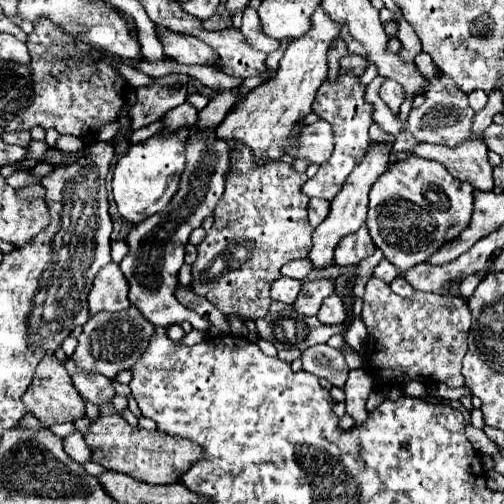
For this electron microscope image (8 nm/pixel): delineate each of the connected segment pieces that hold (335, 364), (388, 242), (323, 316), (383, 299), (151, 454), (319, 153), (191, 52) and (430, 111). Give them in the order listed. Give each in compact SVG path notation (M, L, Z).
M314 345L312 349L306 349L302 353L302 363L308 373L316 373L316 377L324 377L334 387L344 389L350 369L338 349L332 349L328 345Z
M408 155L404 161L394 163L378 181L372 185L370 191L370 205L368 205L368 231L374 239L374 245L384 253L384 257L398 267L398 271L408 271L418 263L424 263L432 253L436 253L444 243L454 241L460 233L470 225L474 207L474 189L470 183L462 183L452 177L444 165Z
M332 295L324 301L324 305L318 311L318 319L324 325L340 325L344 321L344 305L338 295Z
M372 277L366 283L362 321L368 329L368 351L364 353L364 369L372 375L374 389L382 389L382 385L404 387L408 381L418 381L424 385L446 385L452 389L464 385L460 369L470 331L470 311L462 297L436 295L424 291L414 291L412 297L400 297L392 293L386 281Z
M112 403L100 407L100 419L90 425L90 431L84 435L84 439L92 449L92 461L100 463L106 469L128 473L130 477L152 485L178 483L180 477L188 471L188 465L192 465L196 457L200 457L200 449L196 449L192 441L184 441L182 437L168 437L160 431L130 427L124 417L116 413Z
M326 121L304 125L296 135L282 139L282 149L292 159L306 159L310 163L324 163L332 153L332 133Z
M158 29L158 37L164 37L164 41L168 41L168 45L164 45L164 55L174 57L178 63L208 65L208 67L214 67L214 69L222 67L216 51L196 37L172 33L168 29Z
M434 85L426 93L426 101L420 107L410 109L408 115L408 131L420 141L420 143L440 143L440 145L460 145L464 139L470 137L470 127L472 127L472 109L468 105L468 97L460 93L456 87L448 85Z

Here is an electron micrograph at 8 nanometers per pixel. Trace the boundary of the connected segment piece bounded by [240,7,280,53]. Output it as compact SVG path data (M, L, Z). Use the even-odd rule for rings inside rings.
M246 7L242 21L244 21L244 23L242 23L240 31L242 31L242 35L246 37L246 41L248 41L254 49L264 51L264 53L272 53L272 51L276 51L276 49L280 47L278 41L272 41L270 37L264 37L264 33L260 33L260 19L258 19L256 9Z

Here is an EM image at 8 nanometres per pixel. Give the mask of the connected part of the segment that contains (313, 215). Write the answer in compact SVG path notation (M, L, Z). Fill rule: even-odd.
M316 197L310 199L310 203L308 203L308 219L310 219L312 227L318 227L320 221L324 221L324 217L328 215L328 205L330 205L330 201L316 199Z

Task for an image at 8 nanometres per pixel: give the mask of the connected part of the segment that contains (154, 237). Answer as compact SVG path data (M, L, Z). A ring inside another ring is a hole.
M192 127L188 139L184 141L184 155L186 167L180 177L180 189L162 213L156 213L148 221L132 227L126 239L130 253L122 259L120 269L128 279L128 297L132 305L140 309L140 313L152 325L170 327L174 323L180 325L182 321L188 321L193 329L207 331L210 327L209 320L178 303L174 297L174 287L178 283L178 269L184 263L184 247L188 245L190 233L200 227L204 217L214 211L224 193L224 179L230 169L230 141L218 137L212 127Z

